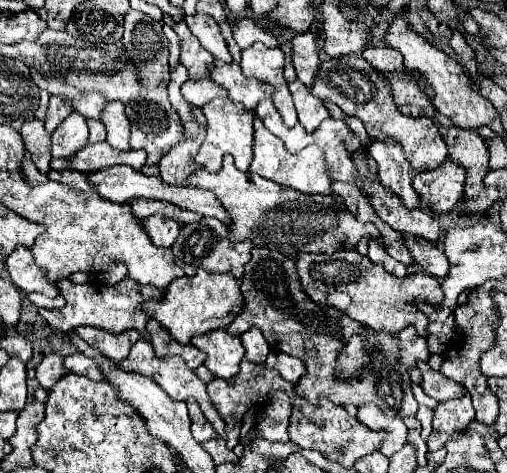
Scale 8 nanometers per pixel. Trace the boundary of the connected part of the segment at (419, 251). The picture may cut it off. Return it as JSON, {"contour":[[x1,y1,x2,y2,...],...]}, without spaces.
{"contour":[[405,234,404,238,415,262,424,272,440,280,448,276,451,264,441,247,434,246,423,238,416,238,412,234]]}

